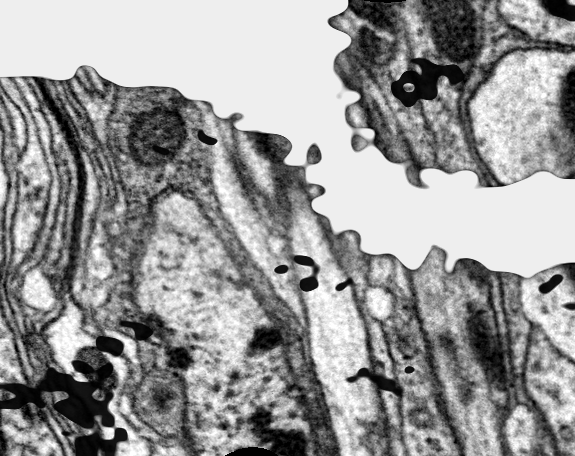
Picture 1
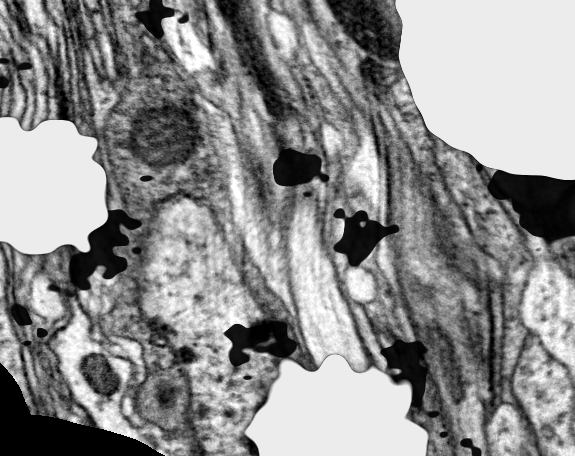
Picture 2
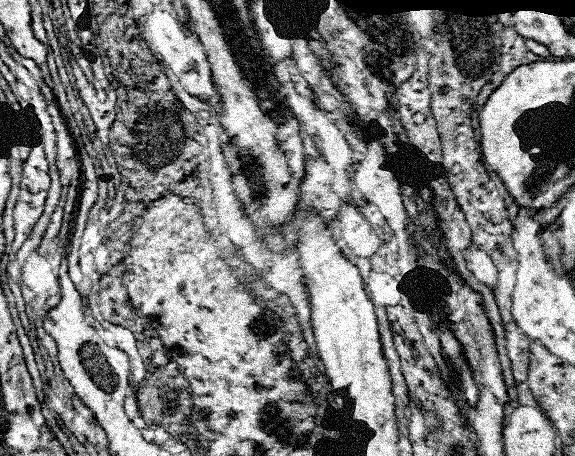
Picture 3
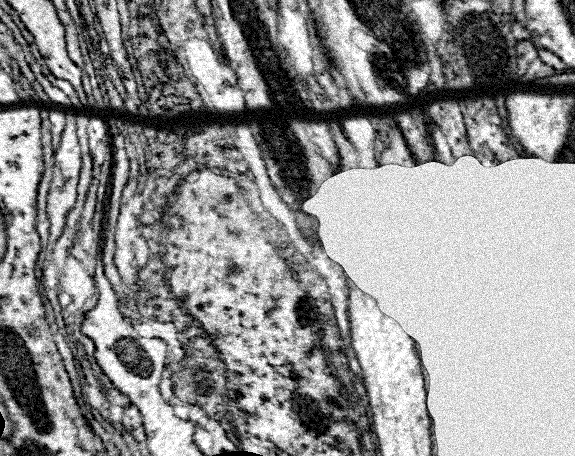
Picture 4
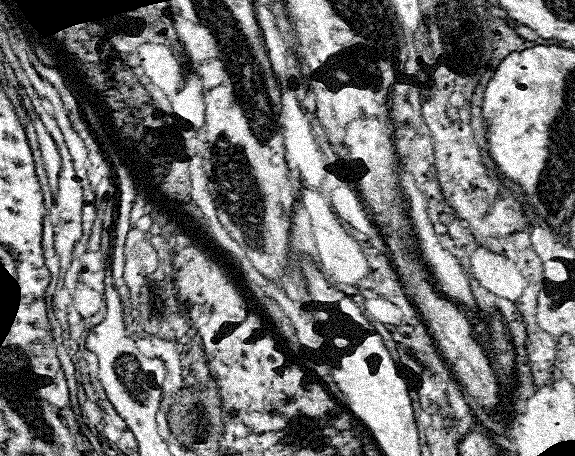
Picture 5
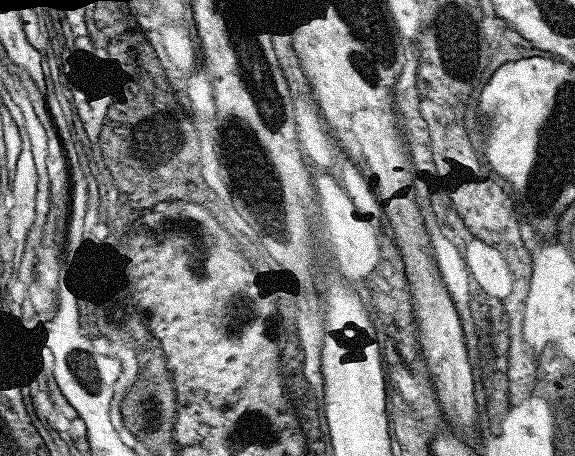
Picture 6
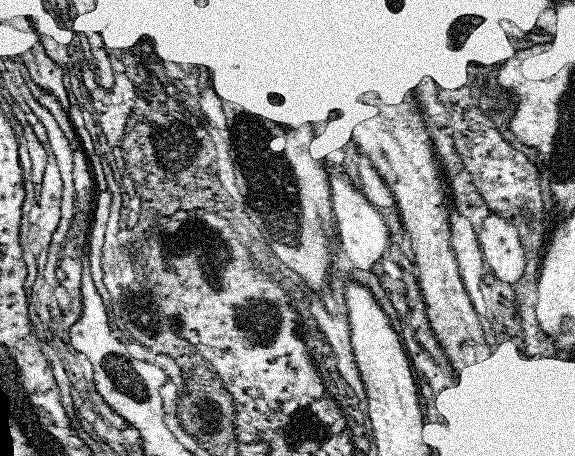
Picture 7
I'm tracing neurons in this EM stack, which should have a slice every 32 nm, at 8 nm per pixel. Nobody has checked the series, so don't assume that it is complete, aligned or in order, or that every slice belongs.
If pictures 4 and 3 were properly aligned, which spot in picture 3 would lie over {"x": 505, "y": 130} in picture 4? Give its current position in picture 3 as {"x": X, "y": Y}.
{"x": 478, "y": 153}

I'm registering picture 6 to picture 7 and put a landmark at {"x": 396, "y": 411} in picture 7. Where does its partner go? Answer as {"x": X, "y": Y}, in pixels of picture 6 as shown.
{"x": 358, "y": 415}

